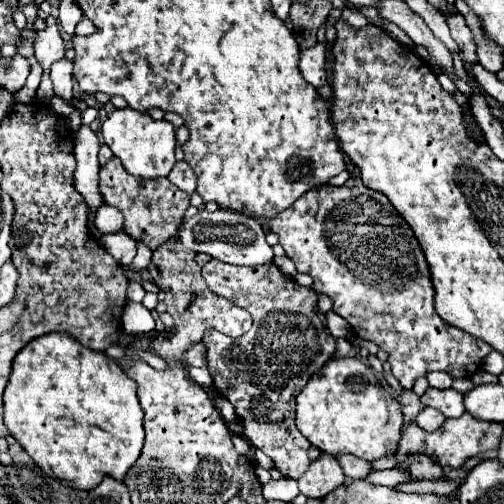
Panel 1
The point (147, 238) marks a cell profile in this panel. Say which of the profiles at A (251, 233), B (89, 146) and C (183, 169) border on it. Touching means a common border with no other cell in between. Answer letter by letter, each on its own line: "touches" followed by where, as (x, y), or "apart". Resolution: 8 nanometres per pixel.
A: touches (178, 229)
B: touches (99, 187)
C: touches (177, 187)

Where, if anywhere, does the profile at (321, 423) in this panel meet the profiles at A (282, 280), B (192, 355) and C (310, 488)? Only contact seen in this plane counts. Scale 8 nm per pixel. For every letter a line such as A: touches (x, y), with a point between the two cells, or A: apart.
A: touches (295, 403)
B: apart
C: touches (330, 454)

